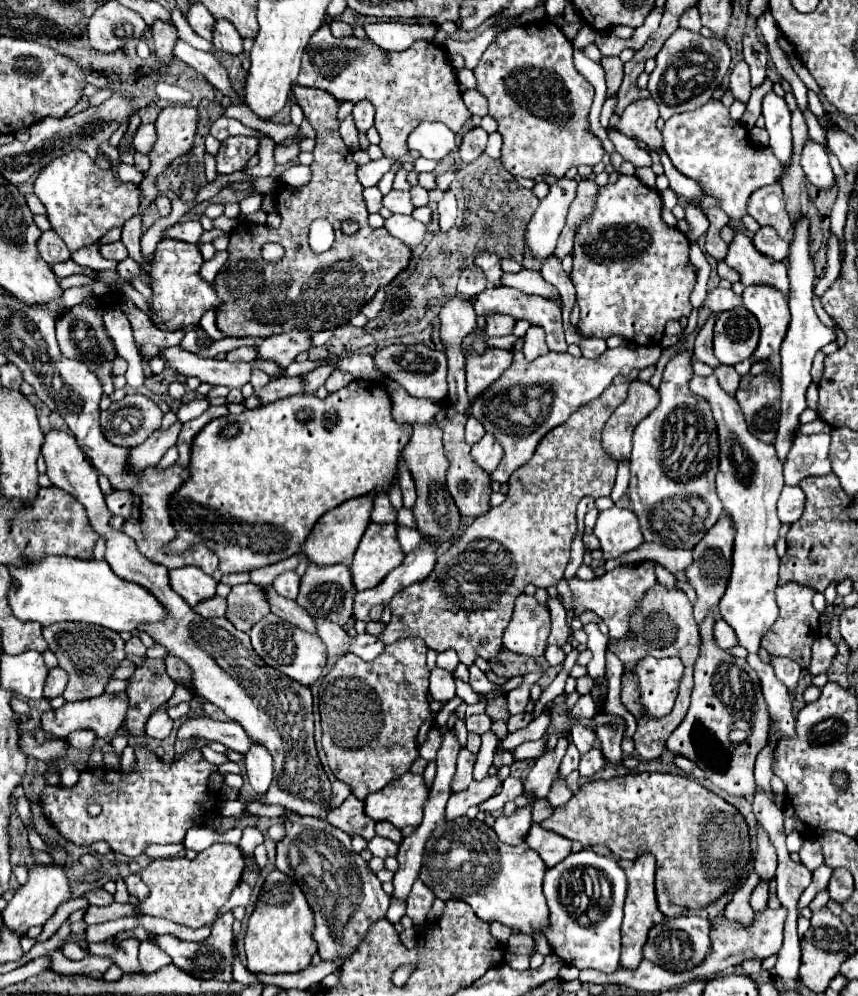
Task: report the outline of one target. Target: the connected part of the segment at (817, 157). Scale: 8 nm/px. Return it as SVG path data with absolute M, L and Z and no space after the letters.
M806 141L802 151L802 169L812 185L816 185L818 191L828 191L834 187L836 179L832 173L832 167L828 163L828 155L822 149L822 145L814 141Z

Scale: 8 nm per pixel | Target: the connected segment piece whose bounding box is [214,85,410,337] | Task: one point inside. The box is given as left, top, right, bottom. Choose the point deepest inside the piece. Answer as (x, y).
(315, 292)

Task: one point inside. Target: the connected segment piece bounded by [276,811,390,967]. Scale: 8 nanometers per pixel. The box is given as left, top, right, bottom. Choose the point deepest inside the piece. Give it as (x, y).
(346, 897)

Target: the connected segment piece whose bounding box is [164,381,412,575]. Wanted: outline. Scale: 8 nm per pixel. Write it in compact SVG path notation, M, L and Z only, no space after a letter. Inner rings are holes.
M352 381L348 387L328 395L326 399L318 399L316 395L292 395L288 399L280 399L280 401L274 401L274 403L266 403L266 405L260 405L256 409L248 409L244 411L242 415L226 415L226 417L218 417L216 421L210 421L208 425L204 425L204 429L196 435L196 441L192 441L192 461L190 461L190 479L174 493L172 497L172 503L170 503L170 517L172 517L172 525L176 529L176 541L174 545L166 545L166 553L184 553L188 551L192 545L198 545L202 543L204 547L212 549L218 559L220 559L220 573L226 575L226 573L250 573L254 569L260 569L260 567L266 567L266 565L272 565L272 563L278 563L282 559L288 559L292 555L296 555L306 537L310 535L314 523L330 509L334 509L336 505L344 503L346 499L352 499L352 497L360 497L360 495L366 495L366 493L372 493L376 489L380 491L386 491L396 475L396 465L398 465L398 457L404 449L404 445L408 443L410 439L410 433L412 433L412 427L410 425L398 425L394 419L392 419L392 413L390 413L390 399L384 391L384 387L380 383L374 383L374 381Z

